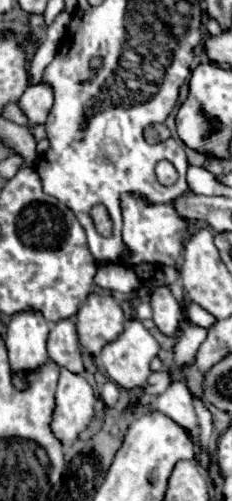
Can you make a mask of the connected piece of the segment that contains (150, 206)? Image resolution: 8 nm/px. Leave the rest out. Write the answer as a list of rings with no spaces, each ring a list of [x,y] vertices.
[[[123,195],[121,199],[121,211],[123,211],[123,243],[127,251],[131,251],[131,259],[127,259],[127,267],[135,267],[141,263],[149,263],[153,267],[157,265],[175,265],[181,251],[183,243],[187,237],[187,229],[191,219],[183,223],[179,215],[175,215],[175,207],[171,207],[173,201],[169,203],[147,203],[143,197],[135,195]]]

